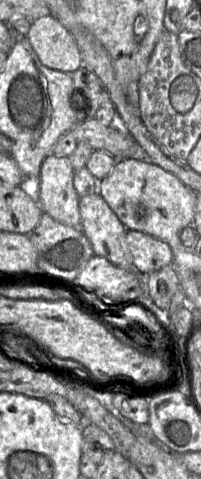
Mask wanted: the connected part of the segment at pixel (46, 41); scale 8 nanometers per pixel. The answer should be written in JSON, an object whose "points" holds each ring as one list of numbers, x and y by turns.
{"points":[[53,16,34,20,27,38,40,62,50,69,66,73,83,65,75,39]]}

